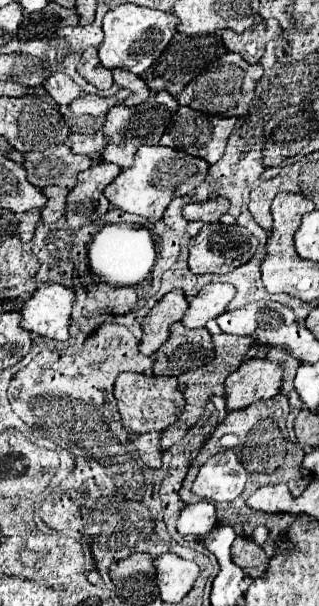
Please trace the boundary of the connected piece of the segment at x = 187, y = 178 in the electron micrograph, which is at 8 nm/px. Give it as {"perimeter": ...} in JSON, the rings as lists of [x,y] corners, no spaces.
{"perimeter":[[[143,145],[135,155],[135,163],[129,169],[123,169],[117,175],[117,179],[105,187],[105,197],[115,207],[119,207],[127,213],[141,215],[147,221],[155,223],[163,217],[171,199],[189,195],[193,189],[197,189],[205,181],[207,173],[209,173],[209,163],[199,157],[191,157],[191,155],[171,149],[171,147]]]}

